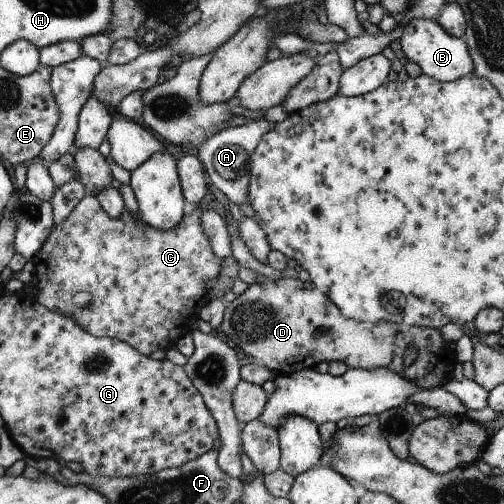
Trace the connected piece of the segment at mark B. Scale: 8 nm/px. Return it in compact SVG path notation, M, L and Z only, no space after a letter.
M412 17L401 30L400 44L408 61L416 62L424 75L439 81L462 78L473 72L473 63L464 38L459 39L444 32L437 19Z

